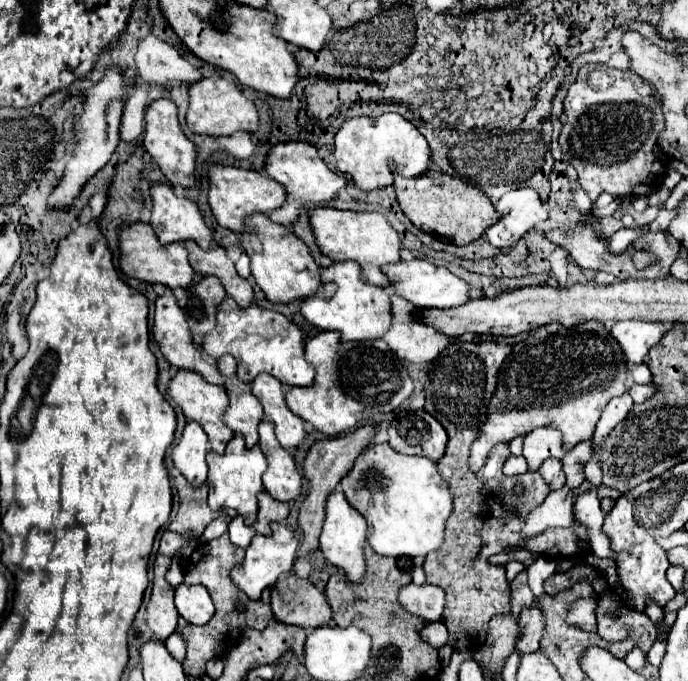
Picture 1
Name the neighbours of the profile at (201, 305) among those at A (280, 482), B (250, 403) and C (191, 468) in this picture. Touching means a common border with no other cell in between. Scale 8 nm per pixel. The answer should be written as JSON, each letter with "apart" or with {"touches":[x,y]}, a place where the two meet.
{"A":"apart","B":"apart","C":"apart"}

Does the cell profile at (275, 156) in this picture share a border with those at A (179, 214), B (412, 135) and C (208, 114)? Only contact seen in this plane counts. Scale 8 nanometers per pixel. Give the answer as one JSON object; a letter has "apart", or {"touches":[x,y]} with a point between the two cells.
{"A":"apart","B":{"touches":[343,174]},"C":"apart"}

